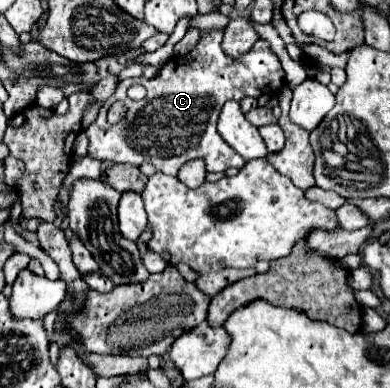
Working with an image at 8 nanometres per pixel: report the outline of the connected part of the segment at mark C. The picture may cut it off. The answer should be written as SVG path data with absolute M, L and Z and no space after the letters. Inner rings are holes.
M203 29L195 49L183 57L171 57L159 69L157 77L133 77L117 85L117 91L101 107L97 121L85 131L89 137L89 155L129 165L149 161L167 175L177 175L181 165L191 159L203 159L209 173L223 173L229 167L241 169L245 165L243 157L239 157L217 133L221 107L229 99L239 101L243 97L261 97L263 93L275 95L283 87L283 81L285 71L281 61L265 39L259 38L251 51L233 59L221 49L221 31ZM133 83L141 83L147 89L147 97L143 101L131 101L127 97L127 89ZM115 101L123 101L129 111L121 123L109 125L107 109Z

